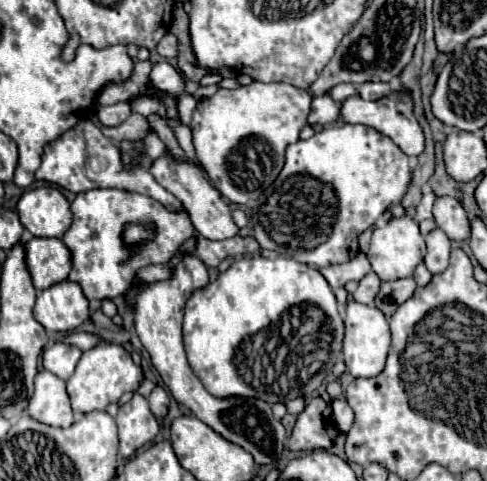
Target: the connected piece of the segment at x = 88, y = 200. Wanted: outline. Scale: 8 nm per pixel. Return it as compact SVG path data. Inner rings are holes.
M87 190L75 196L71 202L73 224L63 234L63 244L71 250L73 270L71 282L83 288L87 300L105 300L121 296L129 290L135 272L149 264L167 264L177 248L191 236L195 236L193 222L185 210L171 214L161 202L149 196L127 192L127 190ZM131 222L151 222L155 226L155 238L141 242L139 246L127 246L123 242L123 230Z

